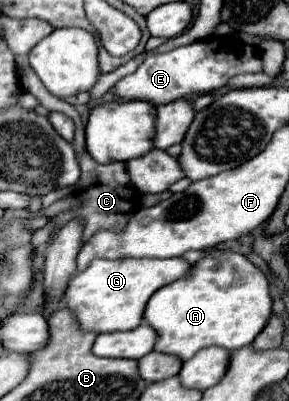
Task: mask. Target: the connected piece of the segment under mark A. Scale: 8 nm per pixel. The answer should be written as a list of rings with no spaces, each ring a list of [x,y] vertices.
[[[217,250],[193,264],[189,276],[159,288],[147,304],[145,322],[159,334],[155,350],[163,354],[175,354],[185,362],[207,346],[223,346],[227,350],[249,346],[253,338],[261,332],[261,326],[269,322],[269,314],[273,314],[273,298],[269,294],[269,282],[265,274],[243,254],[235,254],[231,250]]]

